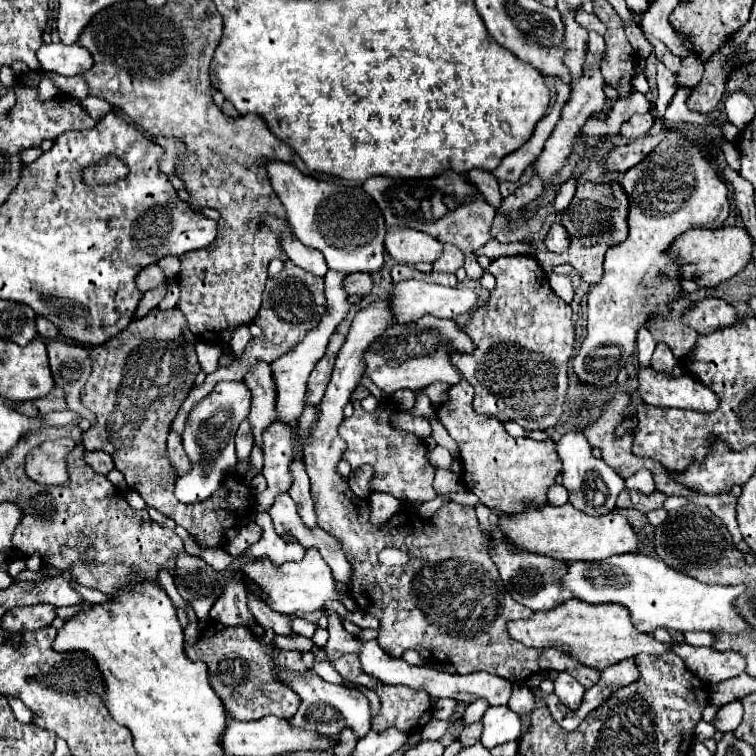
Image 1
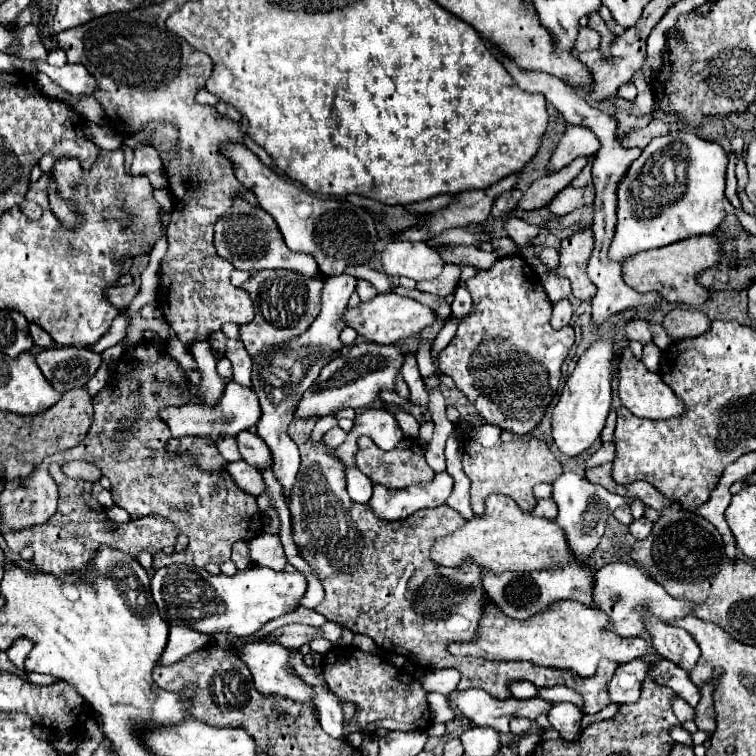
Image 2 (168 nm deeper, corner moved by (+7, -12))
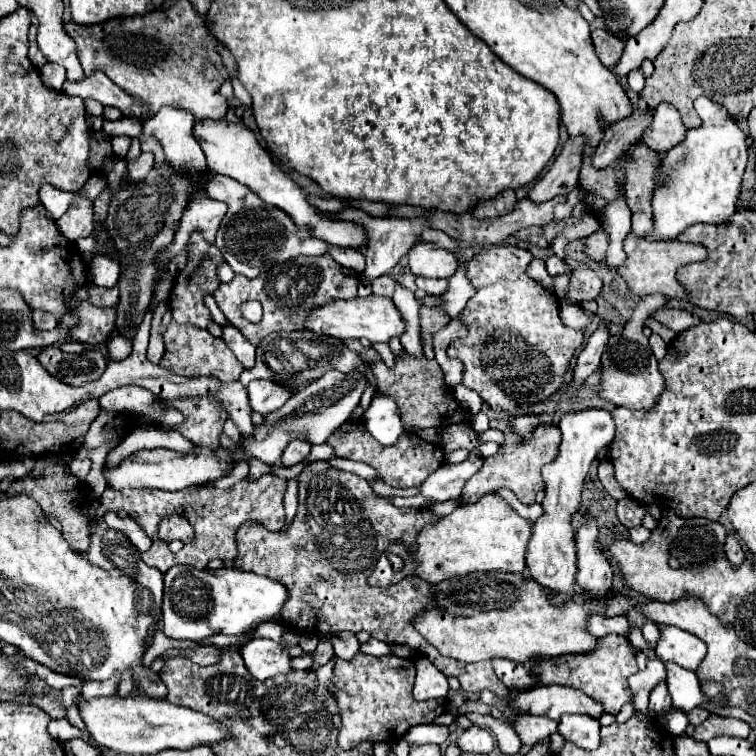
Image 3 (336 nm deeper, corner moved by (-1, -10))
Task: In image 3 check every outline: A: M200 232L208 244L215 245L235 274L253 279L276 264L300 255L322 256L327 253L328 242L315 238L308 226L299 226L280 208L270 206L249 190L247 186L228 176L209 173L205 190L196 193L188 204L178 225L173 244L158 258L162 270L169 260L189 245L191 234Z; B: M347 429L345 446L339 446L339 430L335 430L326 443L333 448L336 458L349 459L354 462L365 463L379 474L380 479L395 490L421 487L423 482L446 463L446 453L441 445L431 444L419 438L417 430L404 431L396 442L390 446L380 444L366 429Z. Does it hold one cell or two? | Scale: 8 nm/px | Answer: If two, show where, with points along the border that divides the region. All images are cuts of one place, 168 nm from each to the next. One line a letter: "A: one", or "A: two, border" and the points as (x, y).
A: two, border (205, 190), (211, 197), (221, 200), (227, 207), (226, 212), (219, 220), (214, 244)
B: one

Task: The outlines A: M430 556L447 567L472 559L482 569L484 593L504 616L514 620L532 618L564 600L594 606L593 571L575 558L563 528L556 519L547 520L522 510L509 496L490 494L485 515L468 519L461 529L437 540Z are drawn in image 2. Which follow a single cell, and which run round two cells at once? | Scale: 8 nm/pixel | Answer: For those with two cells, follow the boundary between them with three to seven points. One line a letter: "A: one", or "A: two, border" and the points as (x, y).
A: two, border (581, 565), (569, 563), (531, 571), (506, 569), (495, 572), (491, 569), (482, 569)

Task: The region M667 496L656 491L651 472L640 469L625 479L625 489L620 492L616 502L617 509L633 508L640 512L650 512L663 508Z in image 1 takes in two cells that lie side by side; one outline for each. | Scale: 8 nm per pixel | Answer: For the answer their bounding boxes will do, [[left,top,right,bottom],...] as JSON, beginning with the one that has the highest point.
[[625,469,656,495],[616,489,667,513]]

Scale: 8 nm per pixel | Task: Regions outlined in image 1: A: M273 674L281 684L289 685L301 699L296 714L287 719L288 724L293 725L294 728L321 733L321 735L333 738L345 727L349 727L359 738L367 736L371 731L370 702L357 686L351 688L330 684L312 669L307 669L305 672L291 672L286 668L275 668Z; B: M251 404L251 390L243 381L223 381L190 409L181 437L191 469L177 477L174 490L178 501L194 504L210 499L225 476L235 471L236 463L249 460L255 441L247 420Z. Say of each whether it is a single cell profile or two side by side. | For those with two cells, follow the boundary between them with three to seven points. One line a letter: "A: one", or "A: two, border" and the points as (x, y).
A: one
B: two, border (246, 419), (239, 424), (234, 436), (235, 456), (240, 461)

